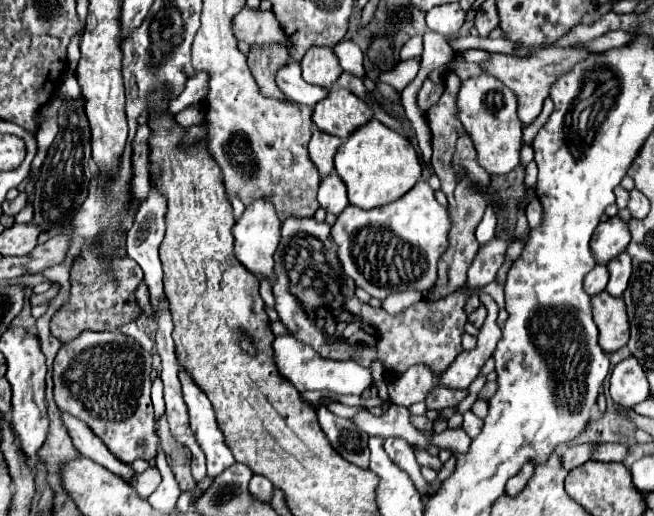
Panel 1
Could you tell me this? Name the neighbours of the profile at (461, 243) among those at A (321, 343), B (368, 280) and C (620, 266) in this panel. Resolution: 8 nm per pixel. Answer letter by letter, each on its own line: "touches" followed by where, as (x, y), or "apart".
A: touches (440, 299)
B: touches (446, 248)
C: apart

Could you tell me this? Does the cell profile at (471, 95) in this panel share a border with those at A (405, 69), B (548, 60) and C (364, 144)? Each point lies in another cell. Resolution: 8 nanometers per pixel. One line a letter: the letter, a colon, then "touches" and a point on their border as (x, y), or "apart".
A: apart
B: touches (511, 90)
C: apart

